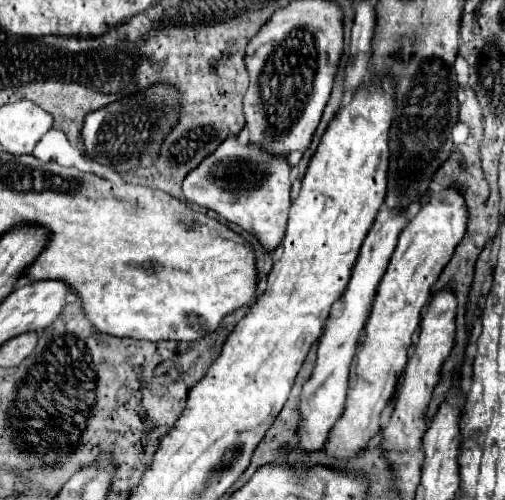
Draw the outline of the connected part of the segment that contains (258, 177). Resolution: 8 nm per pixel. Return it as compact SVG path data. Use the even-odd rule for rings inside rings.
M235 136L227 138L211 156L203 160L183 180L183 194L187 200L217 212L221 218L239 224L253 234L265 250L275 250L287 228L289 194L291 194L291 166L287 160L273 158L253 144L239 144Z

